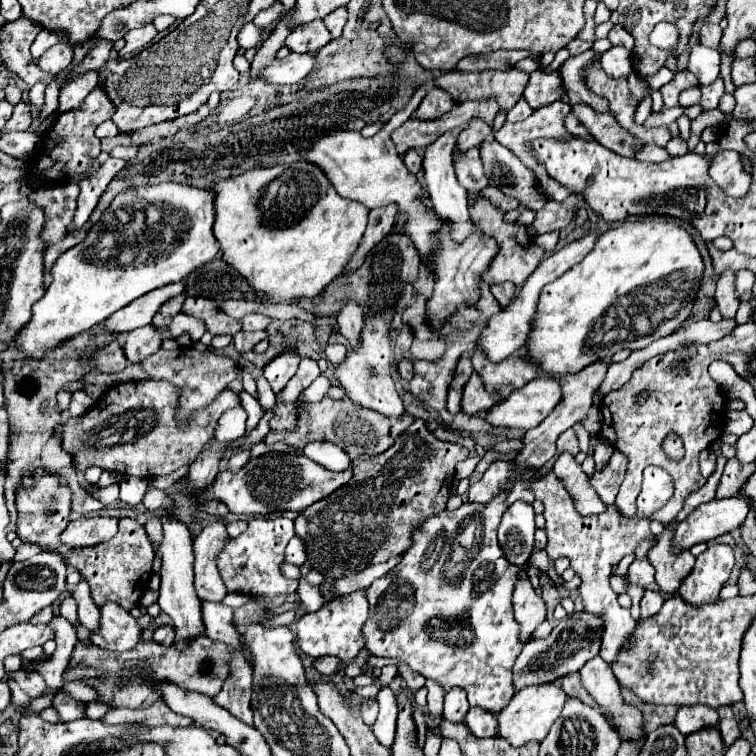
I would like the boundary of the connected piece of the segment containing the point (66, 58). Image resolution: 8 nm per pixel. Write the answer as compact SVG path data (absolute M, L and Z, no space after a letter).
M54 44L52 48L48 48L42 58L38 60L40 70L48 72L48 74L60 74L64 72L68 66L72 64L72 48L68 44Z

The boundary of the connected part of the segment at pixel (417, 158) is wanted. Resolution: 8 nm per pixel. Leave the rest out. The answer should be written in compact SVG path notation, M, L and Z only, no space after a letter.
M412 148L412 150L408 150L406 154L404 154L404 164L410 168L410 172L420 172L420 168L422 168L422 156L418 154L418 150L416 148Z

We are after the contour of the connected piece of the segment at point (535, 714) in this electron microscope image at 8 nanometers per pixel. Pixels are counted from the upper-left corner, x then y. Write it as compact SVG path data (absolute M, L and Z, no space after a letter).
M554 682L526 686L526 688L518 690L514 694L514 698L508 702L508 706L504 710L500 710L500 714L498 714L498 724L500 724L498 736L506 738L512 746L522 746L526 740L540 742L542 738L546 738L550 726L560 716L566 700L568 700L568 694Z

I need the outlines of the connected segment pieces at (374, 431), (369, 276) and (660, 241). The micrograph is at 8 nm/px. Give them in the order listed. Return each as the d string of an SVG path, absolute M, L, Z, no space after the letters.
M298 396L294 406L298 424L296 428L282 432L282 442L292 446L296 452L302 452L308 442L328 440L344 448L350 458L368 458L388 450L394 444L394 440L390 438L390 420L382 414L376 414L374 410L354 404L350 398L334 400L330 396L324 396L320 402L306 402L302 400L302 396Z
M392 230L388 236L384 236L384 240L376 244L376 248L370 254L366 254L358 270L350 274L340 274L318 296L298 298L294 302L298 304L298 308L312 312L314 316L324 316L324 318L336 316L342 310L342 306L346 306L348 302L356 302L364 308L366 316L372 316L376 312L398 306L398 300L404 296L404 288L416 284L418 266L420 266L420 256L416 248L412 246L410 238L406 234Z
M652 216L652 218L646 218L644 222L642 220L624 220L618 228L612 228L612 230L604 232L596 244L598 246L582 262L578 262L576 266L572 266L558 280L554 280L548 286L544 286L544 290L540 294L536 322L534 322L532 334L528 336L526 344L528 344L528 356L534 362L540 362L542 370L546 370L550 374L572 374L572 372L578 372L584 366L596 362L598 358L610 358L614 352L618 352L622 348L628 348L628 350L646 348L650 342L654 342L654 340L658 340L662 336L668 336L670 332L674 332L678 326L682 326L690 318L690 312L692 312L692 306L694 306L694 300L696 300L696 292L700 290L700 280L704 276L704 260L702 260L702 256L698 252L698 246L696 246L696 242L692 240L692 236L682 226L666 220L664 216Z

